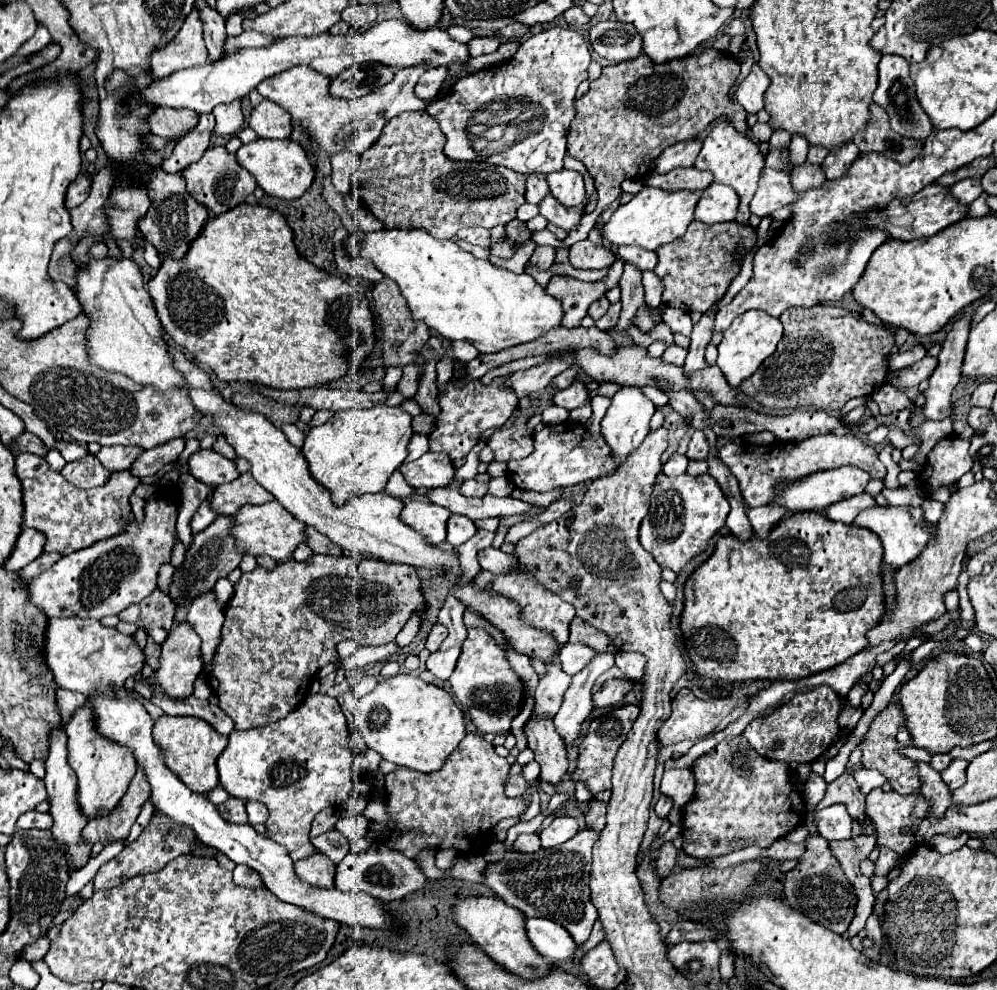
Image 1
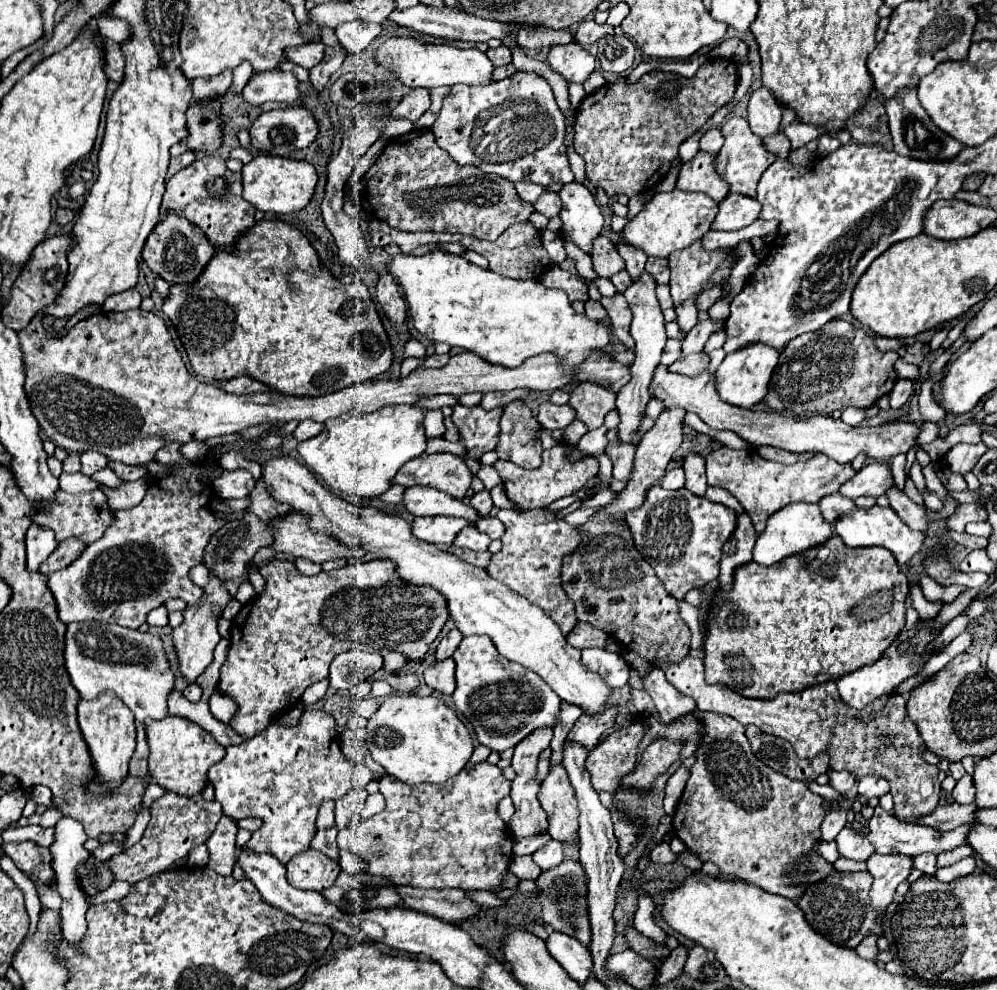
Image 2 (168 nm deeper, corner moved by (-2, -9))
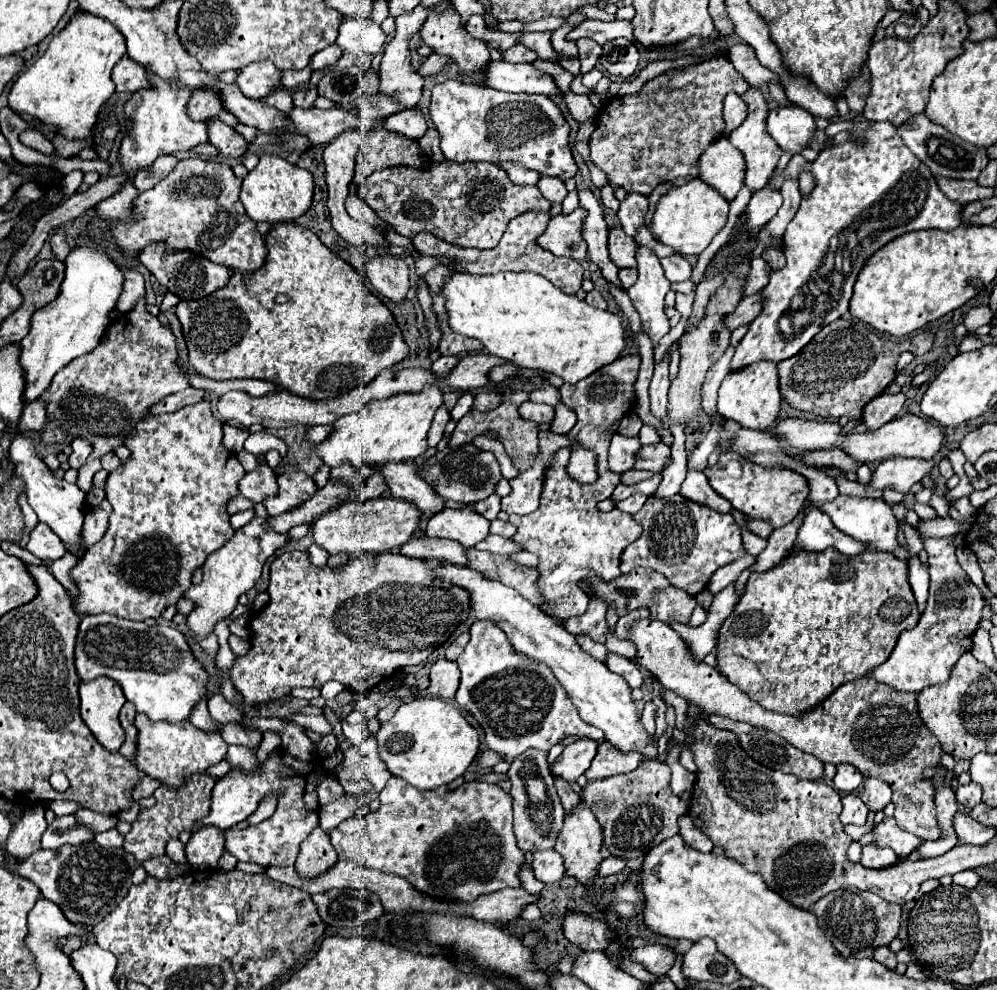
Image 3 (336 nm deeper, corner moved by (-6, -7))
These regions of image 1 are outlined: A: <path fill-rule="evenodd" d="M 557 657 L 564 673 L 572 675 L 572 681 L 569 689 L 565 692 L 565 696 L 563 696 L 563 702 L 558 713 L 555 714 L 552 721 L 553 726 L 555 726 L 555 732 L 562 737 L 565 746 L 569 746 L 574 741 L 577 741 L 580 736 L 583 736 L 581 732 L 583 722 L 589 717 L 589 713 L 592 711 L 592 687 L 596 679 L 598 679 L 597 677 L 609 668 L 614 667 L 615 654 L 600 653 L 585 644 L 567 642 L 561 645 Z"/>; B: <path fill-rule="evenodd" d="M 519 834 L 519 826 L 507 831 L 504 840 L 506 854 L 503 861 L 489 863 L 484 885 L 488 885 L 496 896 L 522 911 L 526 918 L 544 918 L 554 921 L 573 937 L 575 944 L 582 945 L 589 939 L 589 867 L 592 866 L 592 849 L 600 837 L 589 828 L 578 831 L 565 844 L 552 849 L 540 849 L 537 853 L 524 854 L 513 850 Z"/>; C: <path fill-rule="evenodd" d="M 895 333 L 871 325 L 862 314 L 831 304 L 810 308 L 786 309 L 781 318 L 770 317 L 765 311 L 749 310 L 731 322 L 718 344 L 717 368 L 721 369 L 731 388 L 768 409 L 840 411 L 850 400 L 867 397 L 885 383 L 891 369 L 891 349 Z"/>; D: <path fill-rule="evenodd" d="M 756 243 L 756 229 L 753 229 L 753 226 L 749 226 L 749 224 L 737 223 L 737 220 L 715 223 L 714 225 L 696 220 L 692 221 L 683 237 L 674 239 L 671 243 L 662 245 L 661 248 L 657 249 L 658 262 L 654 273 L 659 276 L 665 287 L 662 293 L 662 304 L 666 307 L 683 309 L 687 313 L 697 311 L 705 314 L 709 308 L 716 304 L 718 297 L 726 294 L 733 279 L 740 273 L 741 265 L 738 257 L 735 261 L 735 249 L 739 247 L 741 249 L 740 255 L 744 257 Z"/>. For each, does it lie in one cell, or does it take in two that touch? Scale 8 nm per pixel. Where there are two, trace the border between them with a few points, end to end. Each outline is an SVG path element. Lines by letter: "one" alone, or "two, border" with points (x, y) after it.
A: two, border (598, 652), (579, 672), (572, 676)
B: one
C: two, border (780, 318), (783, 333), (776, 348), (736, 388)
D: one

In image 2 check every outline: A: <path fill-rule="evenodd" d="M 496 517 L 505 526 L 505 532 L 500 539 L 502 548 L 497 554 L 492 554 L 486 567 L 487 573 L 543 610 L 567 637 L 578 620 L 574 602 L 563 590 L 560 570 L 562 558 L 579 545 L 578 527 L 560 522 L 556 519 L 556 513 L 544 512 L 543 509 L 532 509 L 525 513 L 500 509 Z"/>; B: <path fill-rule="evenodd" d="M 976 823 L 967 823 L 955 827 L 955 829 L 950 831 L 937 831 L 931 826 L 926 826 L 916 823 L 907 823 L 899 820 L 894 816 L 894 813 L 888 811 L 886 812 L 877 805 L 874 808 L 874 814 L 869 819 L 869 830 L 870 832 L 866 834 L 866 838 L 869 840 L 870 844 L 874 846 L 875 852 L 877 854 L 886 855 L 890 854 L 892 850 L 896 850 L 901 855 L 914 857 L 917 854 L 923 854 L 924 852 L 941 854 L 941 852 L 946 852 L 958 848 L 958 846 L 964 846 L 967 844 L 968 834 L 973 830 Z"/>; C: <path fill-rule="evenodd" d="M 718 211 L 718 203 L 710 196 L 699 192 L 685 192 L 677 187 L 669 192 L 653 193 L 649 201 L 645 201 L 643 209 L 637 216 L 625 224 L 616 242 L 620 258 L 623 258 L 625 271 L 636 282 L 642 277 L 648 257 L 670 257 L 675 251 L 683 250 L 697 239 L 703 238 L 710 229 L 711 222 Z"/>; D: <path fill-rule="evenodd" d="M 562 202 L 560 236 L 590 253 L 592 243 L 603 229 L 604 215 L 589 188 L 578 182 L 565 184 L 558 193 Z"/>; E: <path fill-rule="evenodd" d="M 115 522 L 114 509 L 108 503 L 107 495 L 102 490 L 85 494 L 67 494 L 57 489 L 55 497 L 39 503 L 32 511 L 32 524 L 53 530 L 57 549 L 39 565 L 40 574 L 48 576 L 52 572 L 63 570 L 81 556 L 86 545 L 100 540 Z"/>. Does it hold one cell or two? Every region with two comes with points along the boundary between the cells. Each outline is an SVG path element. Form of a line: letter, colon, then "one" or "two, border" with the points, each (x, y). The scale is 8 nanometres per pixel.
A: one
B: one
C: two, border (619, 240), (624, 244), (641, 249), (648, 256)
D: one
E: two, border (58, 543), (72, 537), (79, 539), (85, 545)

